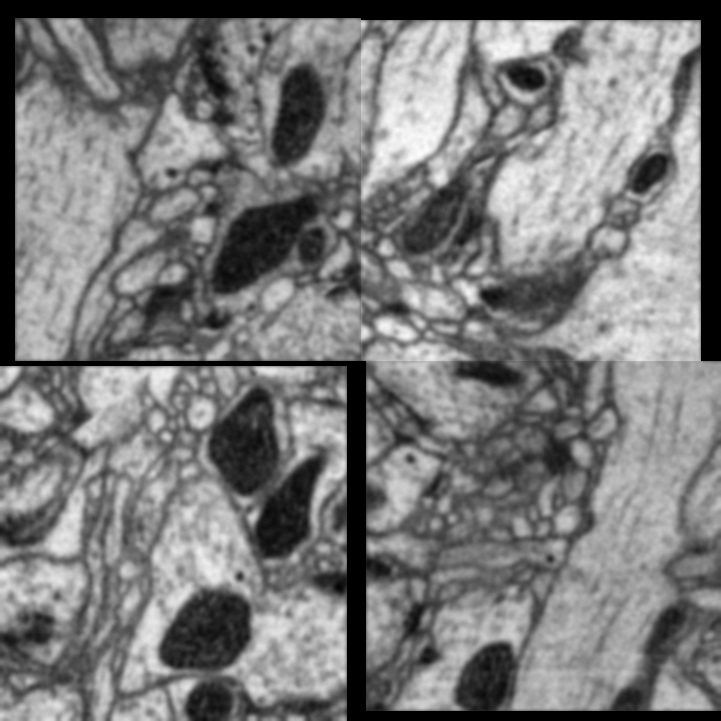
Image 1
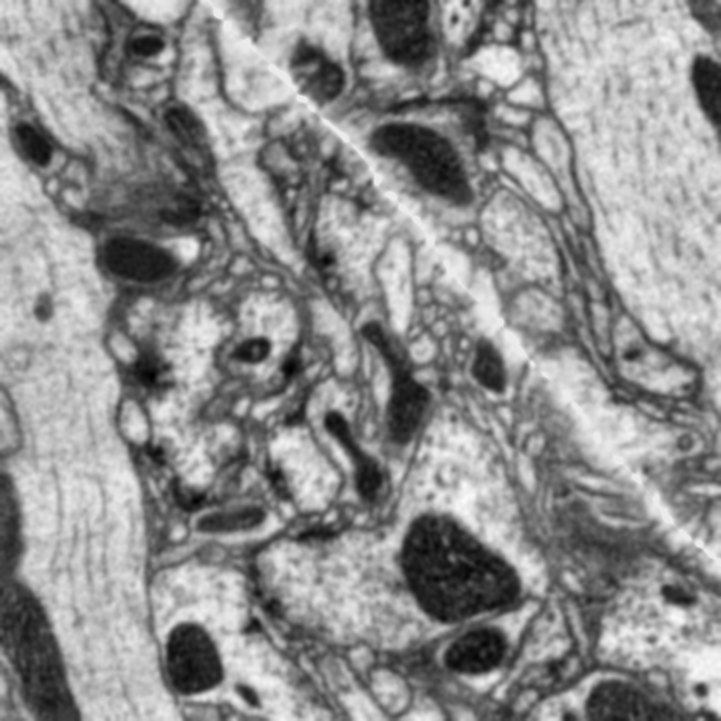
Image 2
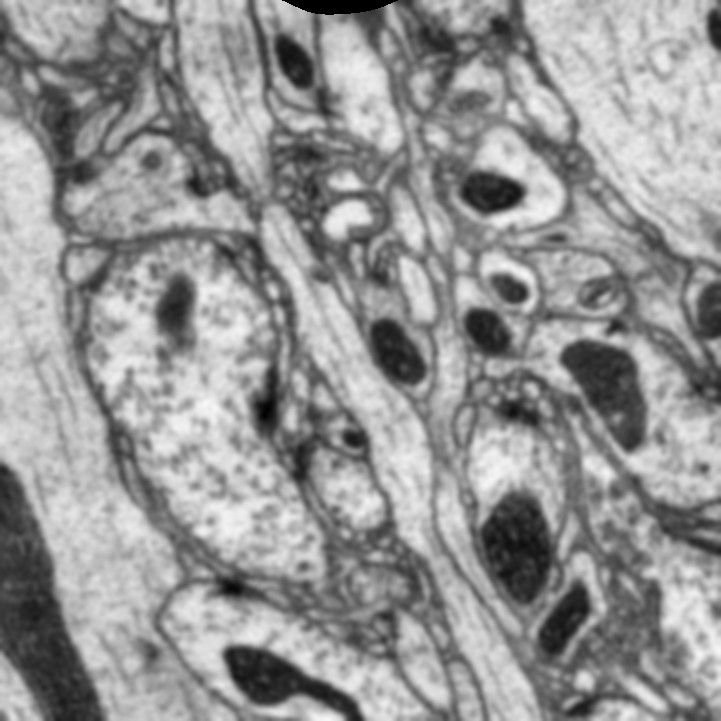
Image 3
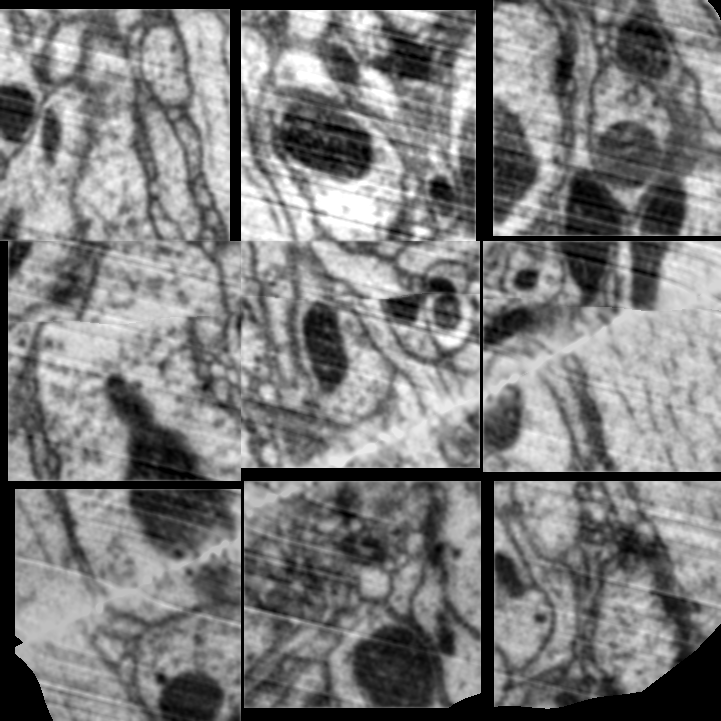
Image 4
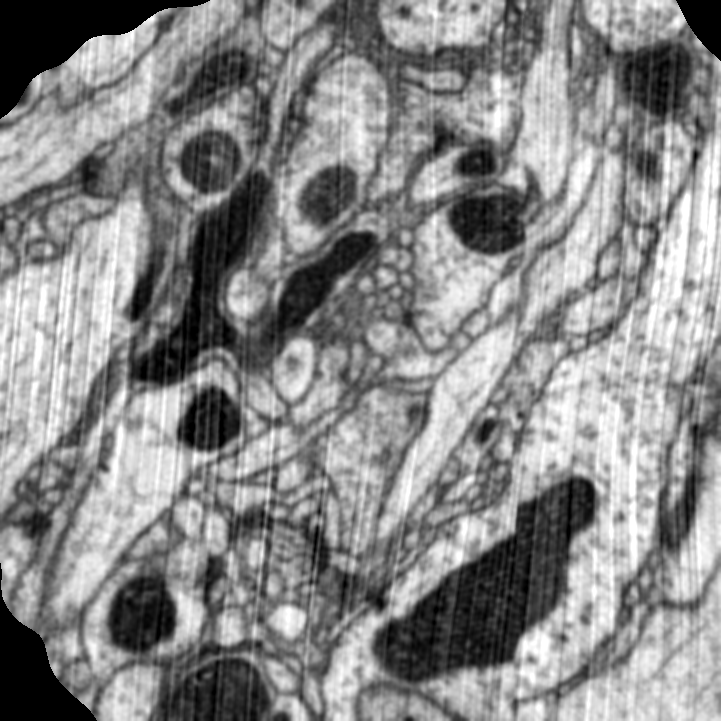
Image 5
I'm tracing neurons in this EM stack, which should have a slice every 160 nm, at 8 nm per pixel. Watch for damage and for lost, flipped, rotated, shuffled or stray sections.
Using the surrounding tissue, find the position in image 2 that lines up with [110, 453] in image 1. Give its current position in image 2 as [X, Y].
[529, 382]

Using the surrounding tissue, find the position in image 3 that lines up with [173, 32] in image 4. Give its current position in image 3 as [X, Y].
[490, 710]

